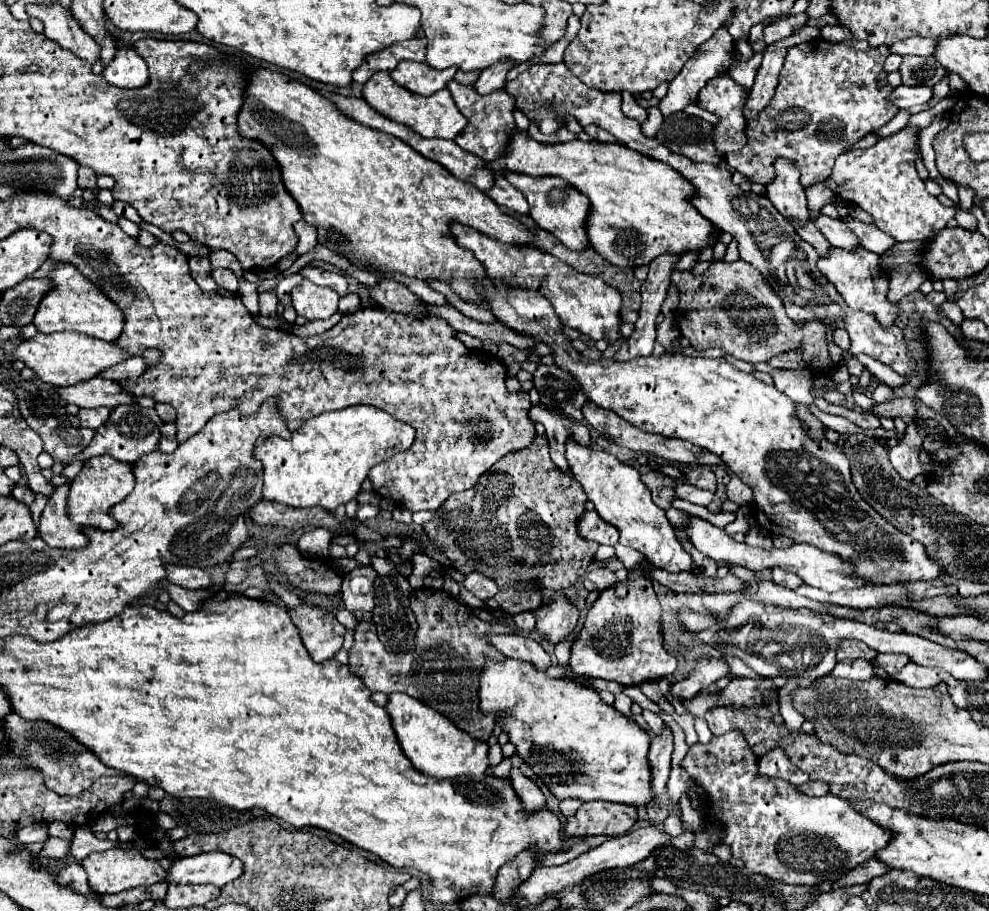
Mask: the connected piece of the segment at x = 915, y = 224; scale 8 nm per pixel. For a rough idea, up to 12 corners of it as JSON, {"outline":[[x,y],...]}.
{"outline":[[900,130],[836,158],[826,180],[896,242],[926,240],[956,208],[916,172]]}

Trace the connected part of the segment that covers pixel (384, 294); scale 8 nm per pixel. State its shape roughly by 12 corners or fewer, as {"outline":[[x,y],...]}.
{"outline":[[378,280],[372,298],[386,310],[426,318],[428,304],[404,284]]}

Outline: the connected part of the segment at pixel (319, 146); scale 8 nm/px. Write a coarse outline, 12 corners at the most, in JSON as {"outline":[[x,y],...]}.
{"outline":[[282,72],[238,126],[270,146],[318,244],[464,302],[458,222],[534,234],[392,134]]}

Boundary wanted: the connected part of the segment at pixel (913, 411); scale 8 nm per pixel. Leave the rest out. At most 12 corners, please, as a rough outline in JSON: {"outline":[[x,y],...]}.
{"outline":[[894,398],[868,411],[858,404],[852,410],[878,418],[900,418],[910,424],[918,418],[912,398]]}

